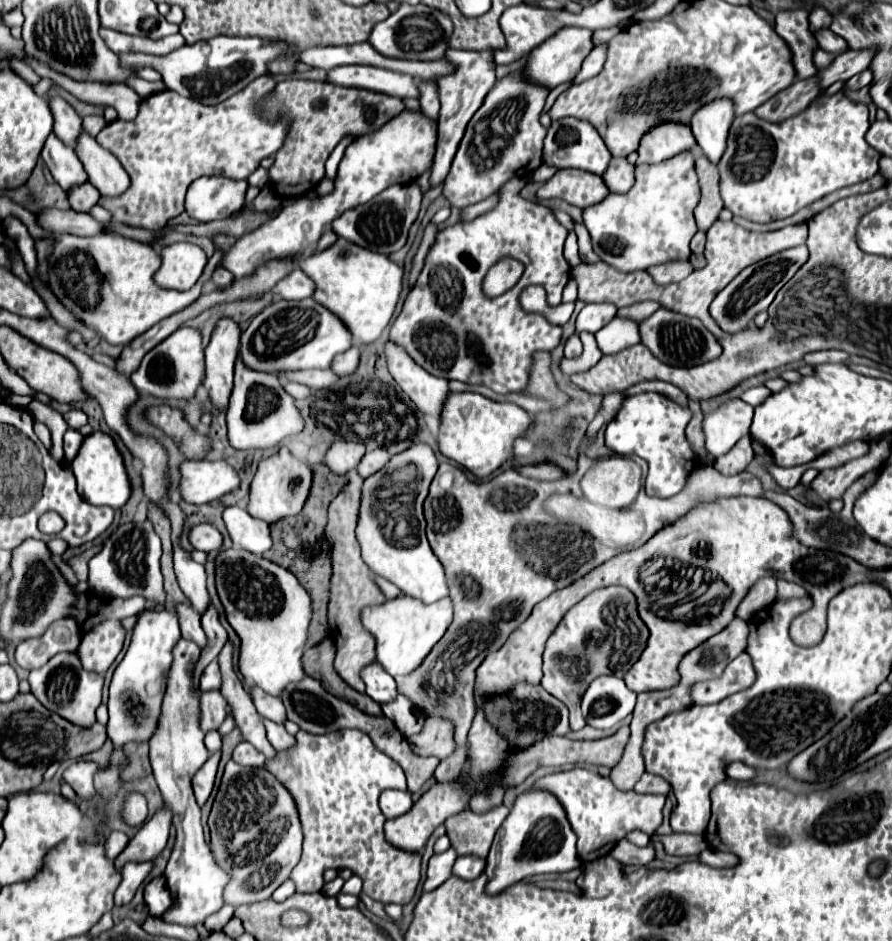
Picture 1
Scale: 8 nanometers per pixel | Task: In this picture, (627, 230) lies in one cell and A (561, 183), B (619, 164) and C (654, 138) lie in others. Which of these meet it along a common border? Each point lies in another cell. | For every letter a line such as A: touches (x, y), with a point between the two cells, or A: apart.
A: touches (597, 202)
B: touches (630, 187)
C: touches (665, 159)

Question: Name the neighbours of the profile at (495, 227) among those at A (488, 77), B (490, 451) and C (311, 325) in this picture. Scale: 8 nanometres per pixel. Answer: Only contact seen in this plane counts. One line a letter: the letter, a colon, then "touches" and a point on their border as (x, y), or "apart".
A: apart
B: touches (442, 404)
C: apart

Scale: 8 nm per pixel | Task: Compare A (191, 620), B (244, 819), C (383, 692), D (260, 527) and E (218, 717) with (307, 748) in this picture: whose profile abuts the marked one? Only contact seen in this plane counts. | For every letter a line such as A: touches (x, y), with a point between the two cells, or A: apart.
A: apart
B: touches (295, 811)
C: apart
D: apart
E: apart

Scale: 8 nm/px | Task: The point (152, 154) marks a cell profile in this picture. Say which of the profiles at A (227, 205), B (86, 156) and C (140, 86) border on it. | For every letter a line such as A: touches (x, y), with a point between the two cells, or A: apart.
A: touches (207, 175)
B: touches (120, 164)
C: touches (153, 92)

